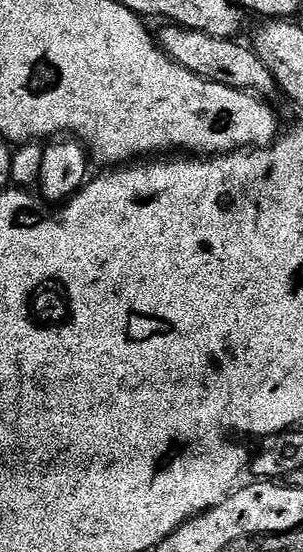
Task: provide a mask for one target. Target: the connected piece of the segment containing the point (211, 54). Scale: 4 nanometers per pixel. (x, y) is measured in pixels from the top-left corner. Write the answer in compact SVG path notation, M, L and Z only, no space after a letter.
M175 24L161 26L164 27L161 28L160 34L158 30L160 49L175 62L182 64L182 68L194 72L194 76L202 76L207 82L226 84L226 88L246 90L257 96L277 93L278 87L270 68L266 68L266 64L258 60L256 51L251 45L244 43L243 46L243 41L234 38L206 36L197 30L188 30Z

